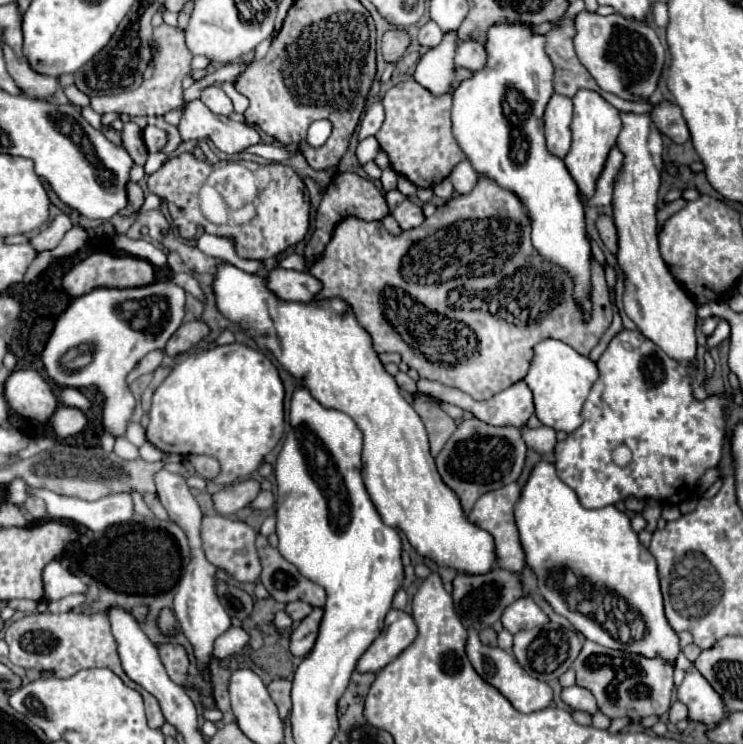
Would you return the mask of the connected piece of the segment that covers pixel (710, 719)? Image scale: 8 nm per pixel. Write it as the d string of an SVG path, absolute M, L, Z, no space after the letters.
M697 669L685 673L685 679L679 687L679 701L687 705L689 719L695 723L715 727L725 717L723 697Z

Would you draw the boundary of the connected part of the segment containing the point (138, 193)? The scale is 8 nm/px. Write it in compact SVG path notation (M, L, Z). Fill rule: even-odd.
M135 181L127 183L127 207L123 209L123 215L131 215L139 211L143 205L143 191Z

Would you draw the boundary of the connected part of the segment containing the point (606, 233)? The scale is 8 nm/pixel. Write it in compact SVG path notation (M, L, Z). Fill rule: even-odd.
M601 215L601 217L597 219L597 229L599 229L599 233L601 233L601 239L603 239L605 247L607 247L613 255L617 255L619 243L617 243L617 229L615 229L613 219L607 217L607 215Z

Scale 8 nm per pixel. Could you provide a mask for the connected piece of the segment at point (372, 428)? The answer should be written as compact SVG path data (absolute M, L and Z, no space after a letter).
M233 265L219 267L213 281L213 289L217 293L217 307L225 317L255 335L257 343L267 347L297 381L305 383L305 387L323 407L343 411L357 423L359 431L363 433L361 473L369 497L377 507L381 519L387 525L401 529L411 547L419 553L419 557L429 559L437 567L449 567L463 575L491 573L497 567L493 535L465 517L457 493L443 483L435 467L435 459L431 457L429 435L421 417L417 415L413 405L401 395L395 379L383 369L381 361L377 359L377 353L371 347L371 337L367 335L367 331L359 327L351 313L345 313L347 305L341 299L331 299L325 303L311 301L307 305L277 301L277 297L265 287L263 277L249 275Z

